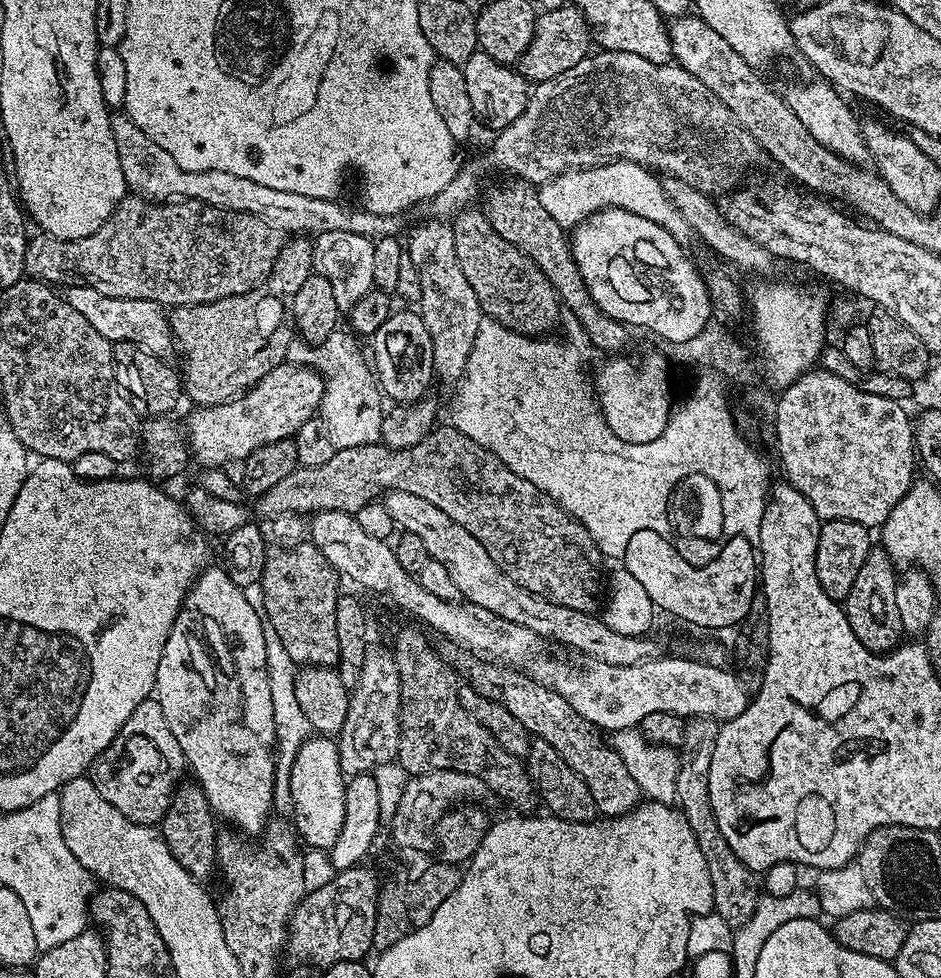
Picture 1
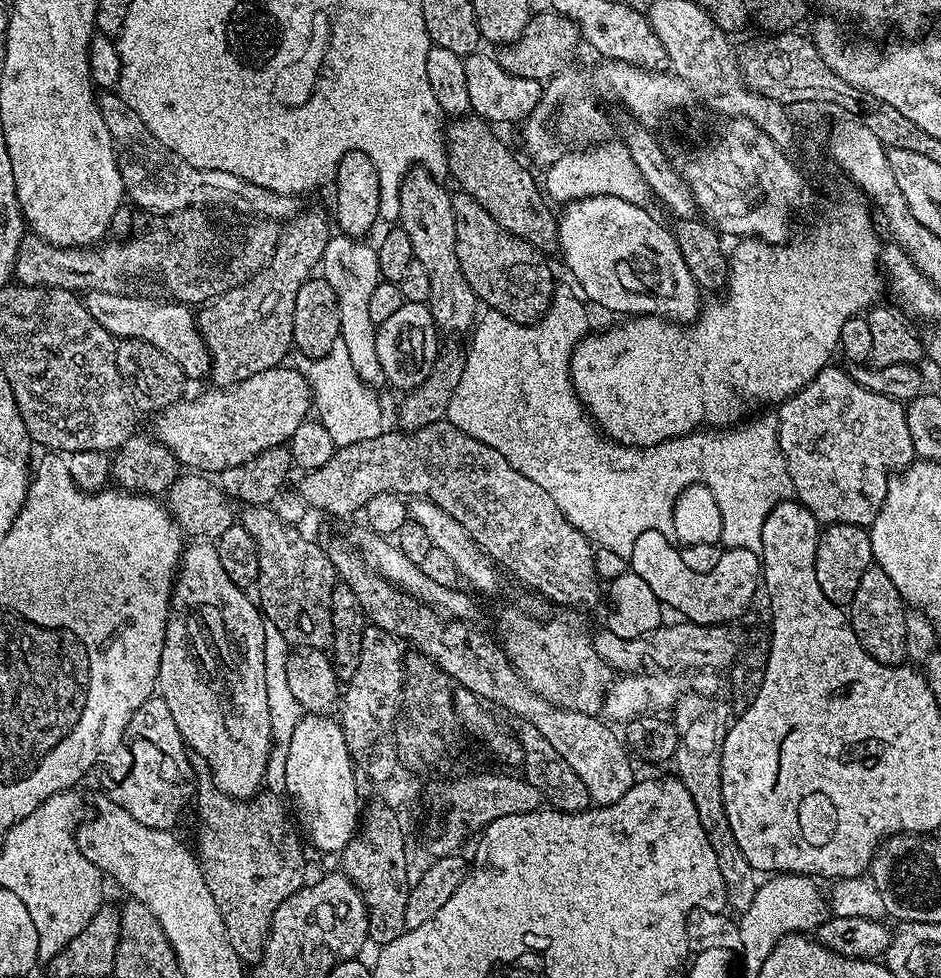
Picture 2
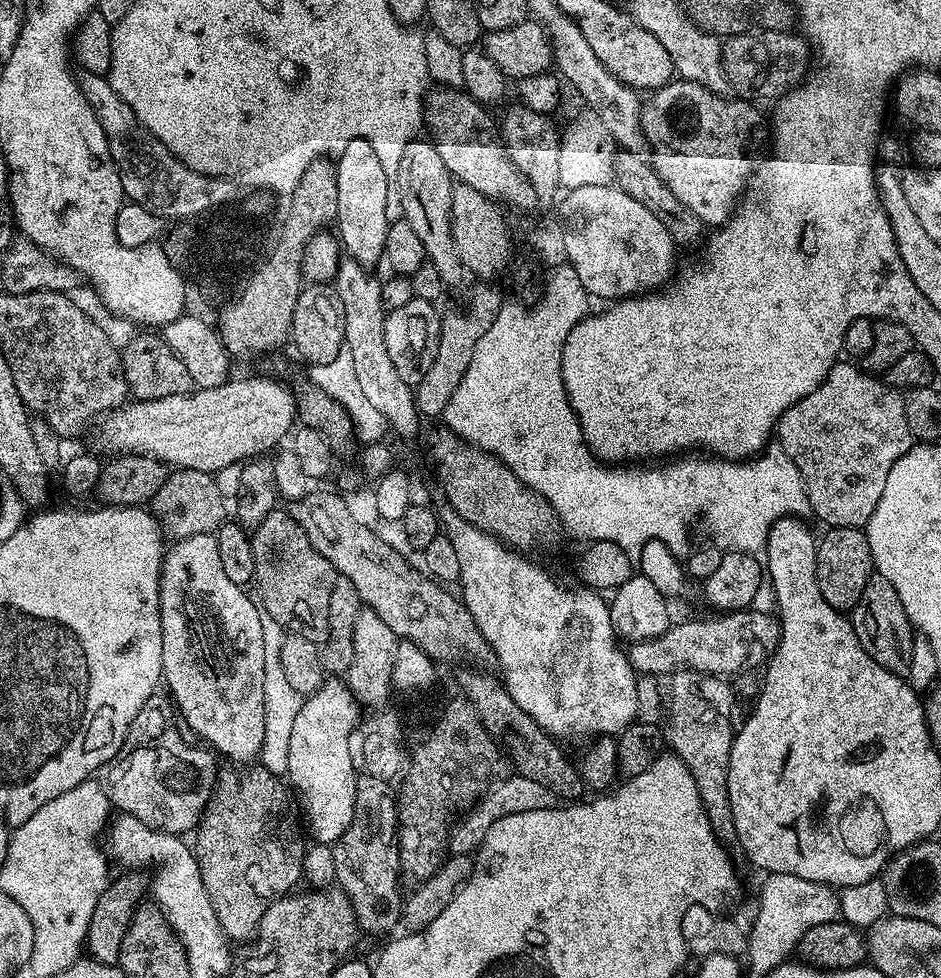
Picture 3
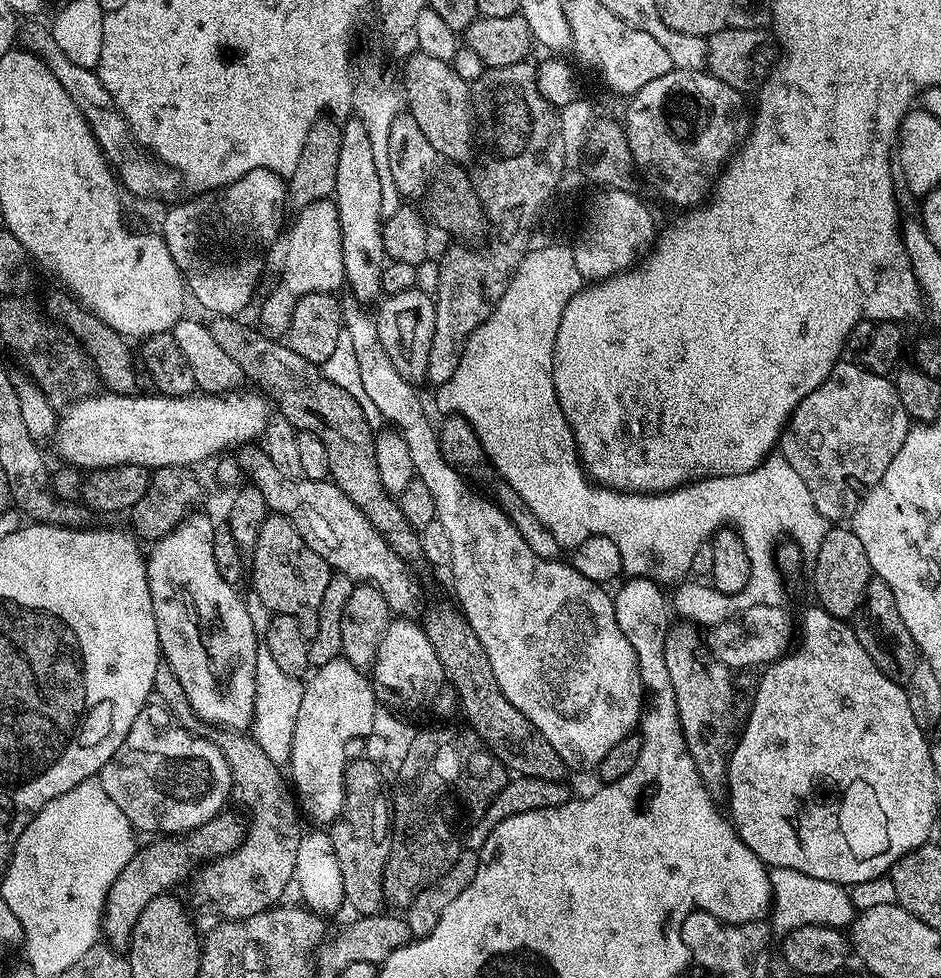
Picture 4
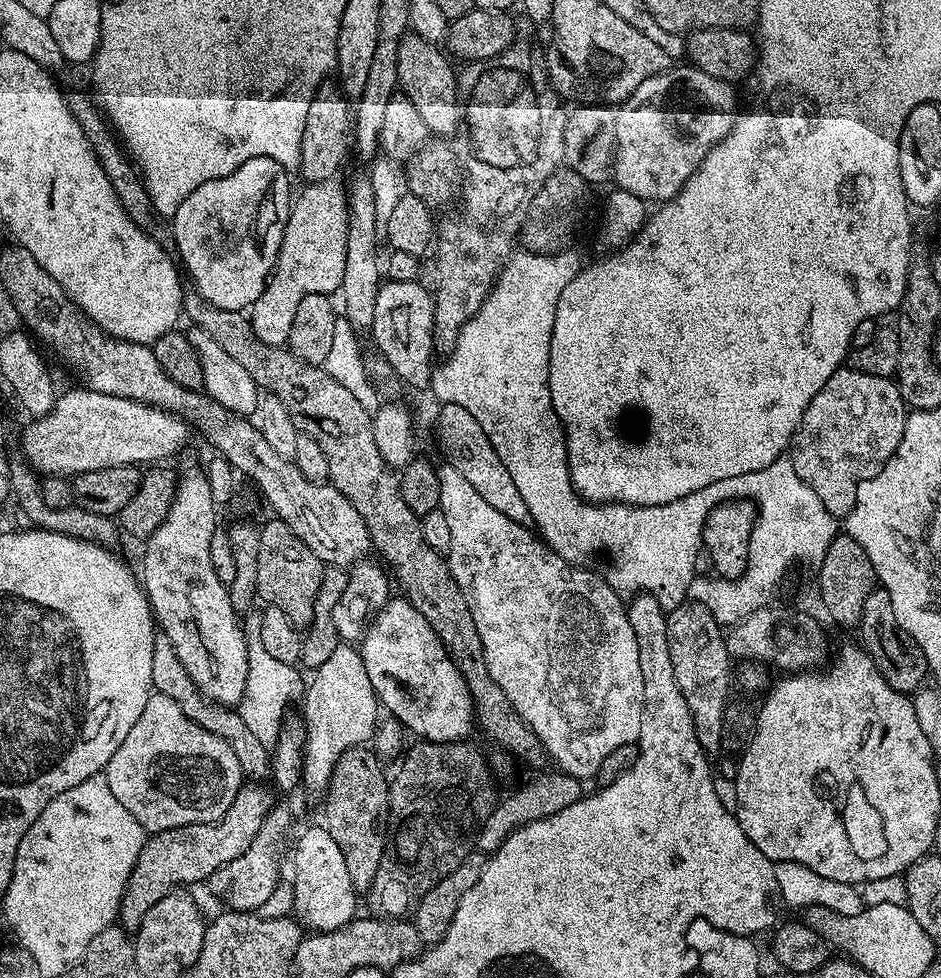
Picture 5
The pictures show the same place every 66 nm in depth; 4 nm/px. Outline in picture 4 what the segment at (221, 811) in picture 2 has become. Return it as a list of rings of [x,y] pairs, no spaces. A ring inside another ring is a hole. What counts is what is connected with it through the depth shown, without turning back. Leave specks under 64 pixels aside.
[[[161,663],[154,674],[154,692],[159,703],[172,713],[176,723],[190,734],[214,742],[214,746],[222,750],[232,771],[231,799],[237,800],[248,811],[244,841],[233,852],[217,856],[203,869],[205,894],[212,899],[213,906],[221,912],[224,920],[249,920],[254,914],[277,907],[286,882],[295,877],[302,835],[298,801],[285,773],[284,776],[280,773],[283,772],[281,765],[270,762],[262,746],[258,746],[247,731],[218,728],[200,719],[194,706],[190,706],[190,698],[186,698],[186,690],[182,690],[182,682],[178,682],[169,664]]]

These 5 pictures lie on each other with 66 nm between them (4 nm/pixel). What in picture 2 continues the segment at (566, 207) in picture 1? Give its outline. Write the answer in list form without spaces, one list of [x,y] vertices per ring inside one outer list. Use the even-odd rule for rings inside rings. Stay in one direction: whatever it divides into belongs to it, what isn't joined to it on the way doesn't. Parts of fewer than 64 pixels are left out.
[[[617,139],[609,144],[604,143],[567,152],[565,156],[558,158],[558,162],[547,165],[545,172],[548,173],[545,174],[544,180],[542,176],[542,188],[549,201],[563,206],[587,196],[613,196],[641,206],[649,203],[647,200],[650,200],[650,193],[646,178],[642,178],[638,166],[634,166],[630,150]]]

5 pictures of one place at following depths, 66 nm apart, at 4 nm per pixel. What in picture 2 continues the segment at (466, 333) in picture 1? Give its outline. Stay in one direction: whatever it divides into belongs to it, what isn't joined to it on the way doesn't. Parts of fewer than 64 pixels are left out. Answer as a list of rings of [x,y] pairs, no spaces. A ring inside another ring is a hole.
[[[419,166],[413,168],[400,187],[398,224],[410,238],[413,261],[426,270],[426,278],[430,282],[428,304],[437,329],[441,333],[467,333],[478,319],[478,301],[474,290],[470,290],[470,282],[466,282],[466,274],[462,274],[462,266],[458,266],[452,196],[440,184],[443,183],[437,177],[428,175],[426,169]]]

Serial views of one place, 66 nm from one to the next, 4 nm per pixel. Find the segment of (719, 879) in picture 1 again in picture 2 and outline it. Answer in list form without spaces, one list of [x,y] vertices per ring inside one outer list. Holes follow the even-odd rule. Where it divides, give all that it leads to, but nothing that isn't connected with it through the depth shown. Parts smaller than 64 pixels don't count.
[[[691,690],[685,691],[676,701],[676,707],[670,716],[679,740],[674,757],[675,775],[690,792],[690,802],[694,802],[694,810],[698,810],[698,822],[702,822],[702,830],[706,830],[714,858],[718,858],[718,870],[722,870],[722,882],[726,882],[728,908],[739,914],[750,910],[750,902],[754,902],[758,873],[750,866],[750,862],[746,862],[746,854],[742,854],[734,838],[734,830],[730,830],[730,818],[726,818],[726,806],[722,802],[720,767],[722,746],[726,742],[730,723],[730,708],[727,703],[724,705],[715,704],[716,702],[711,696],[703,696]]]

